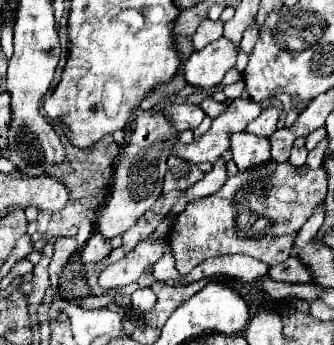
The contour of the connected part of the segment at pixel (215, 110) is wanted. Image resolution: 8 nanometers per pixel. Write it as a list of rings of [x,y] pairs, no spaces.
[[[207,97],[207,99],[203,99],[201,109],[203,109],[211,119],[215,119],[215,117],[219,117],[219,115],[227,109],[227,103],[217,103],[213,97]]]

